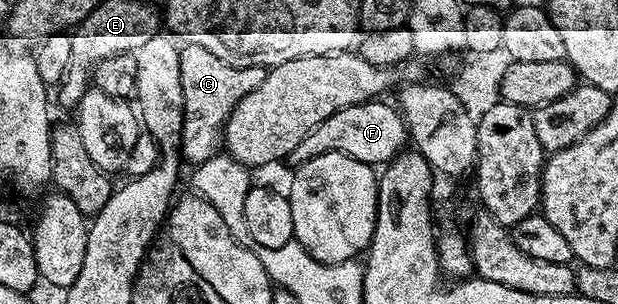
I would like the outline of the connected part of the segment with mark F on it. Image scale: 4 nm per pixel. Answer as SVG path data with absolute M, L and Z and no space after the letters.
M384 99L367 101L330 115L330 119L318 123L318 127L314 127L314 131L310 131L310 135L306 135L298 147L294 147L286 159L287 164L299 167L318 155L341 153L373 167L387 166L399 153L405 152L409 135L399 108L395 104L387 105L386 102Z

